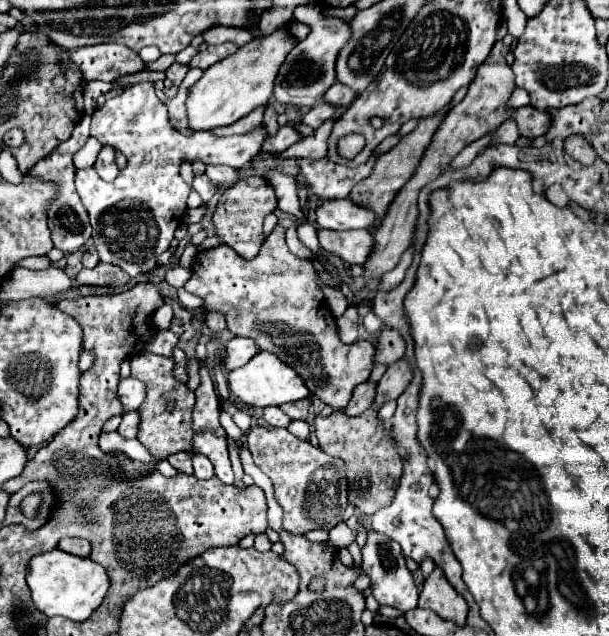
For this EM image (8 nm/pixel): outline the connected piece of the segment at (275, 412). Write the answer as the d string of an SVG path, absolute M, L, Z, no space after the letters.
M265 407L263 409L263 419L271 427L287 427L289 421L291 421L279 407Z

